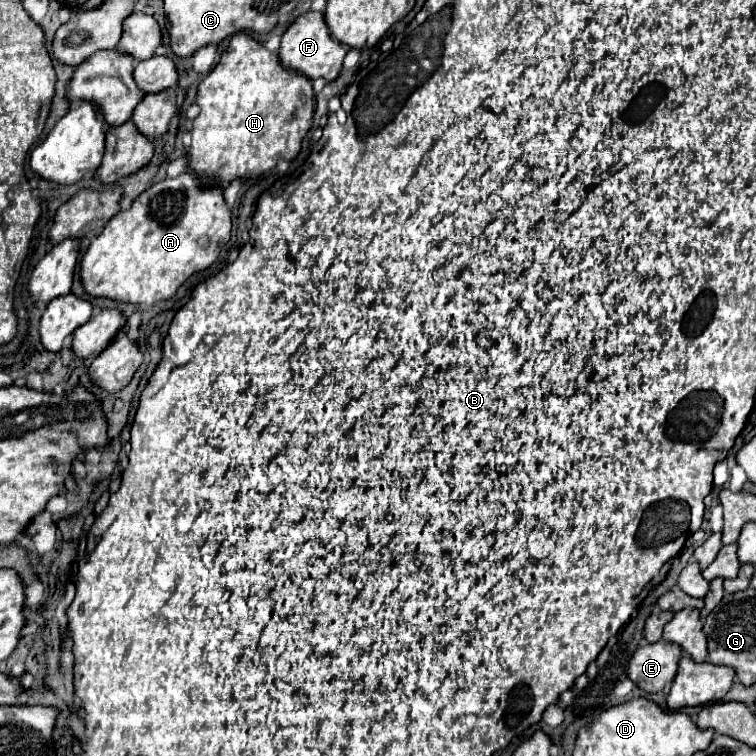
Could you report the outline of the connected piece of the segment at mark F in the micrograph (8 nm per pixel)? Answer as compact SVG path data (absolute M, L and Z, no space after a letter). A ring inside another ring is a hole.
M305 12L285 30L285 34L281 38L281 48L279 48L279 62L287 70L303 74L309 80L325 78L327 82L333 82L341 72L341 62L343 62L345 54L347 54L347 48L331 38L327 24L323 20L323 14Z

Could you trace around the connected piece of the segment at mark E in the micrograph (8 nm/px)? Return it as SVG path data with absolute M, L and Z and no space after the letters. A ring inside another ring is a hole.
M655 642L637 648L629 660L627 676L643 692L663 692L677 674L681 650L671 642Z

